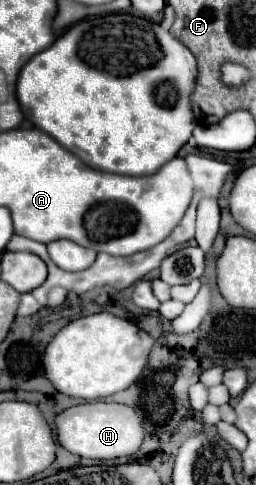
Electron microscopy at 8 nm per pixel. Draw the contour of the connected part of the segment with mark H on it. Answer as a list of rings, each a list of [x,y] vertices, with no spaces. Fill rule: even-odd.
[[[86,402],[72,406],[56,416],[56,432],[60,446],[64,446],[68,452],[96,460],[132,456],[138,452],[144,440],[142,414],[132,406],[116,402]]]

